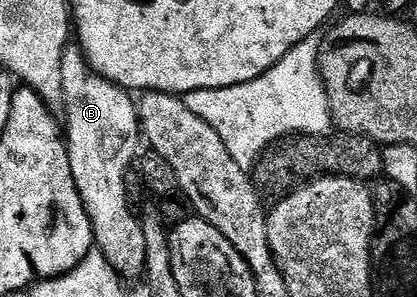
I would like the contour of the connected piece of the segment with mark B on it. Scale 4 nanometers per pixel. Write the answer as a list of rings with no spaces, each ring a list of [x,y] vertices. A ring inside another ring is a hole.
[[[69,45],[63,53],[63,135],[67,140],[71,173],[75,177],[75,189],[79,189],[79,197],[87,209],[87,217],[91,221],[93,242],[96,250],[110,262],[120,278],[125,281],[137,281],[145,274],[147,261],[147,244],[143,241],[143,229],[140,218],[127,201],[129,187],[125,178],[138,158],[137,146],[143,143],[141,134],[141,118],[137,115],[137,103],[130,92],[125,91],[107,81],[99,73],[91,69],[80,46]]]

